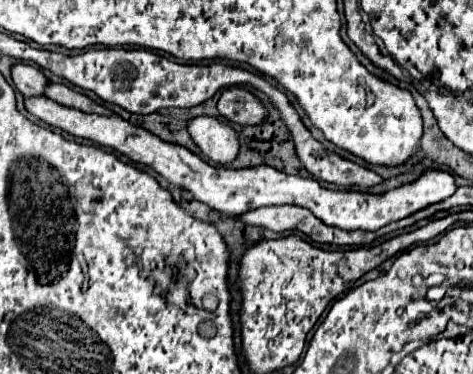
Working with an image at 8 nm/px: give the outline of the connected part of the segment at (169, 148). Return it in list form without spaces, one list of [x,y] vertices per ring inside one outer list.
[[[46,96],[28,98],[24,100],[26,110],[40,118],[42,122],[62,128],[64,132],[92,140],[94,144],[112,148],[124,156],[128,156],[132,162],[150,166],[160,176],[164,176],[172,186],[188,190],[196,200],[232,216],[232,214],[244,214],[248,210],[256,210],[260,206],[272,206],[272,204],[296,204],[302,208],[308,208],[316,218],[320,218],[328,226],[336,226],[342,230],[378,230],[390,222],[402,220],[416,210],[430,206],[432,202],[440,202],[444,198],[450,198],[456,192],[454,176],[444,170],[424,170],[414,182],[402,184],[398,188],[392,188],[382,194],[362,192],[362,190],[328,190],[322,188],[312,178],[300,178],[300,176],[288,176],[272,166],[254,166],[254,168],[226,168],[226,166],[212,166],[204,162],[200,156],[192,154],[184,146],[176,146],[174,142],[164,142],[156,138],[156,134],[148,134],[148,130],[134,126],[120,116],[98,116],[98,114],[86,114],[76,108],[62,106]]]

